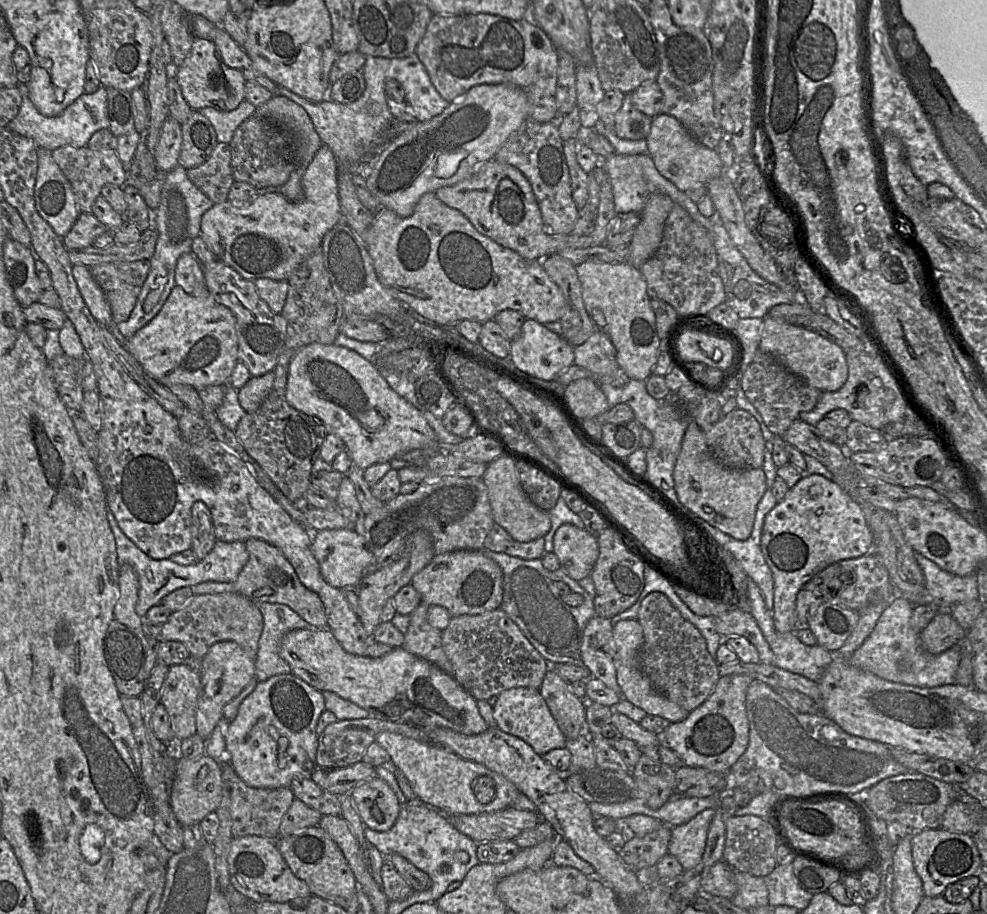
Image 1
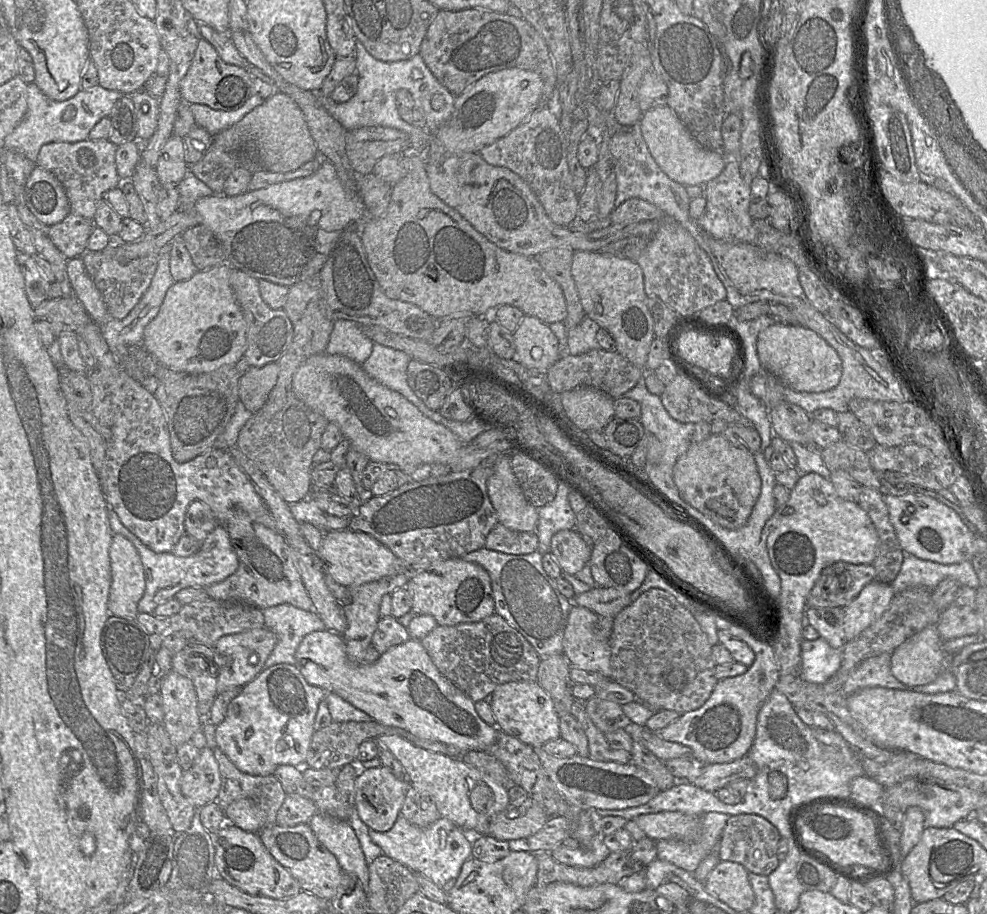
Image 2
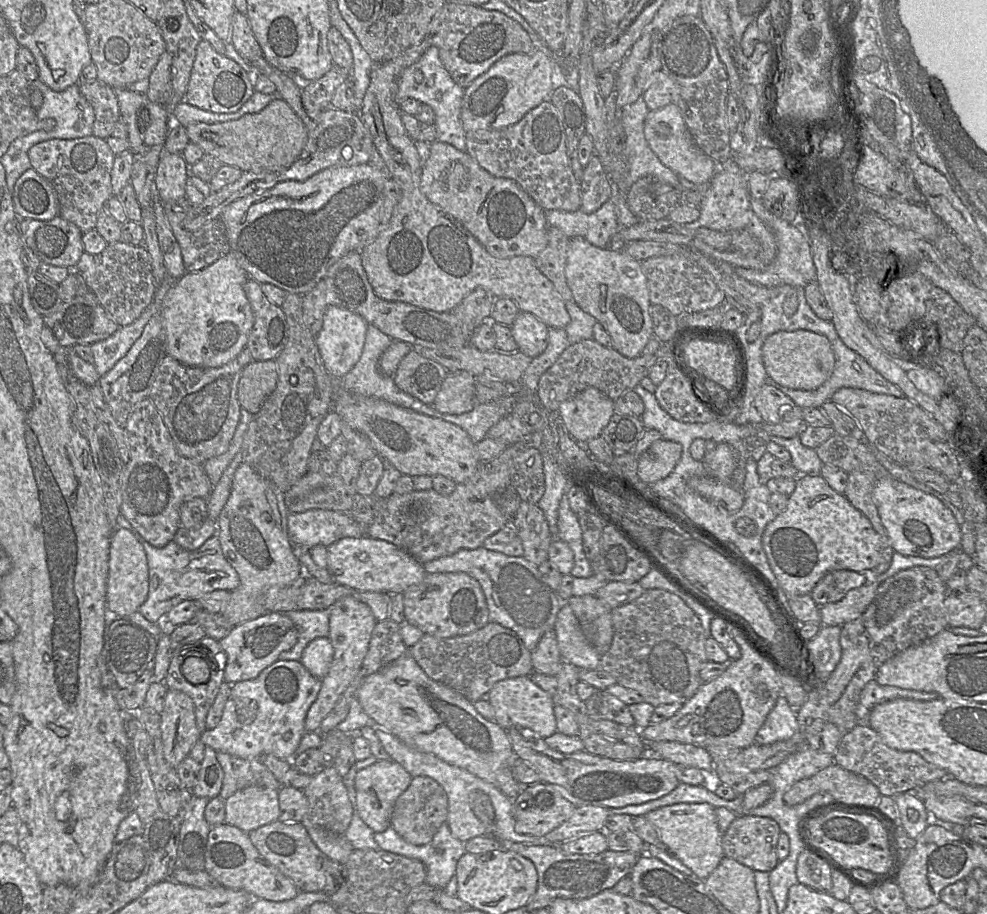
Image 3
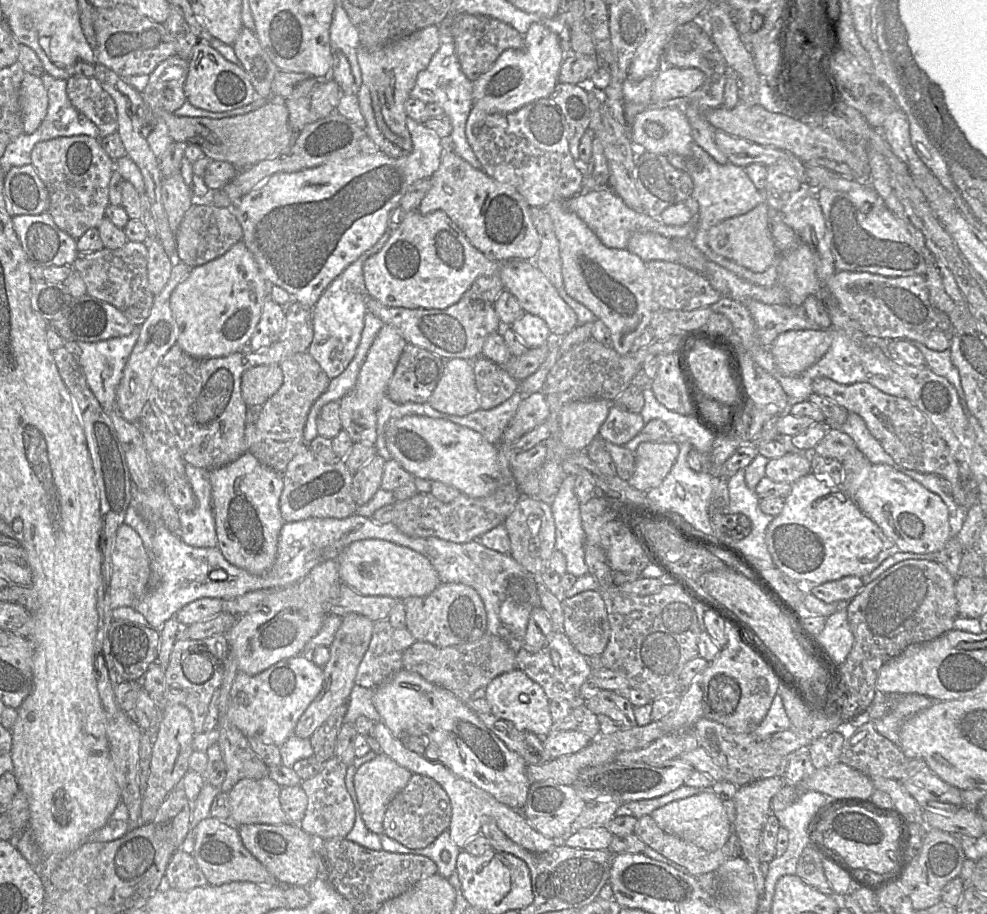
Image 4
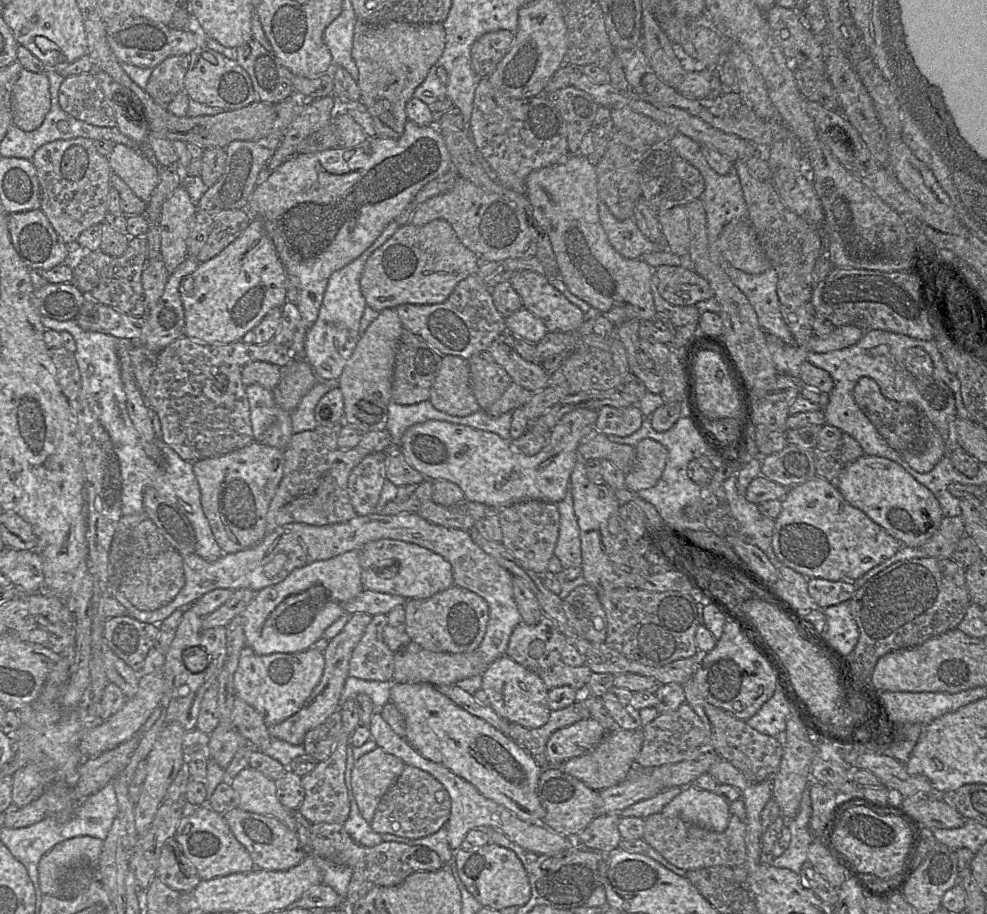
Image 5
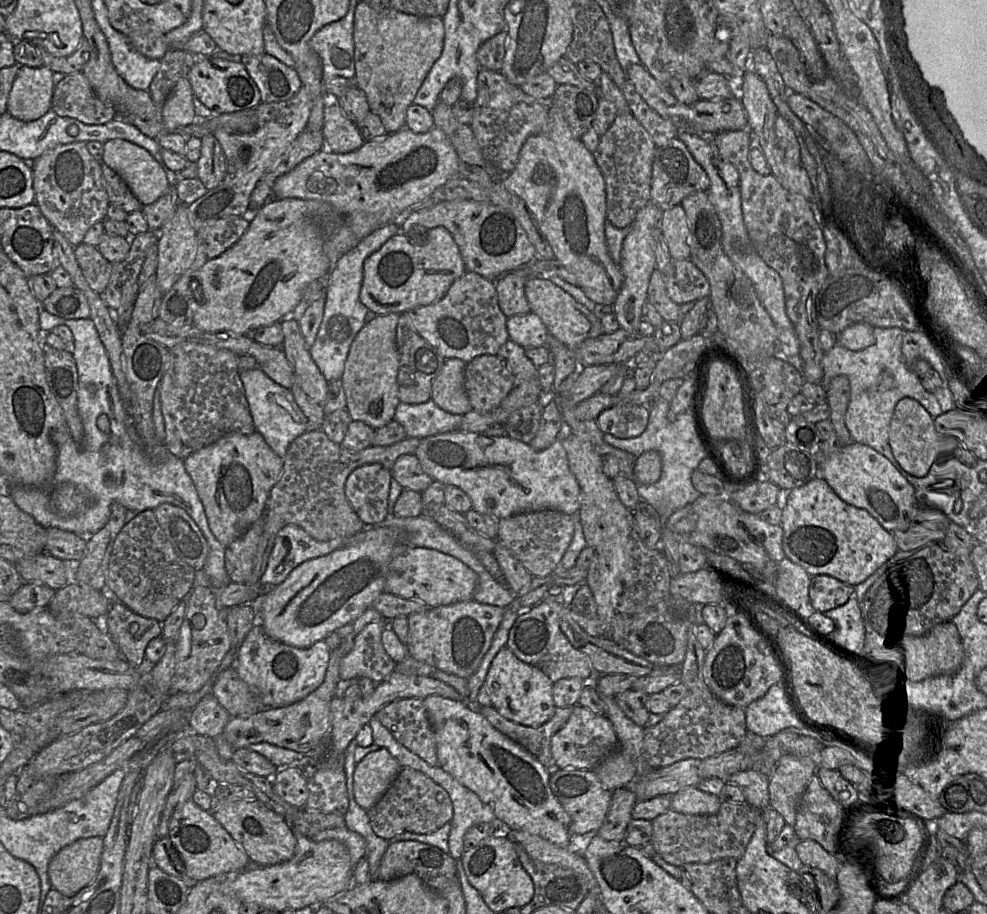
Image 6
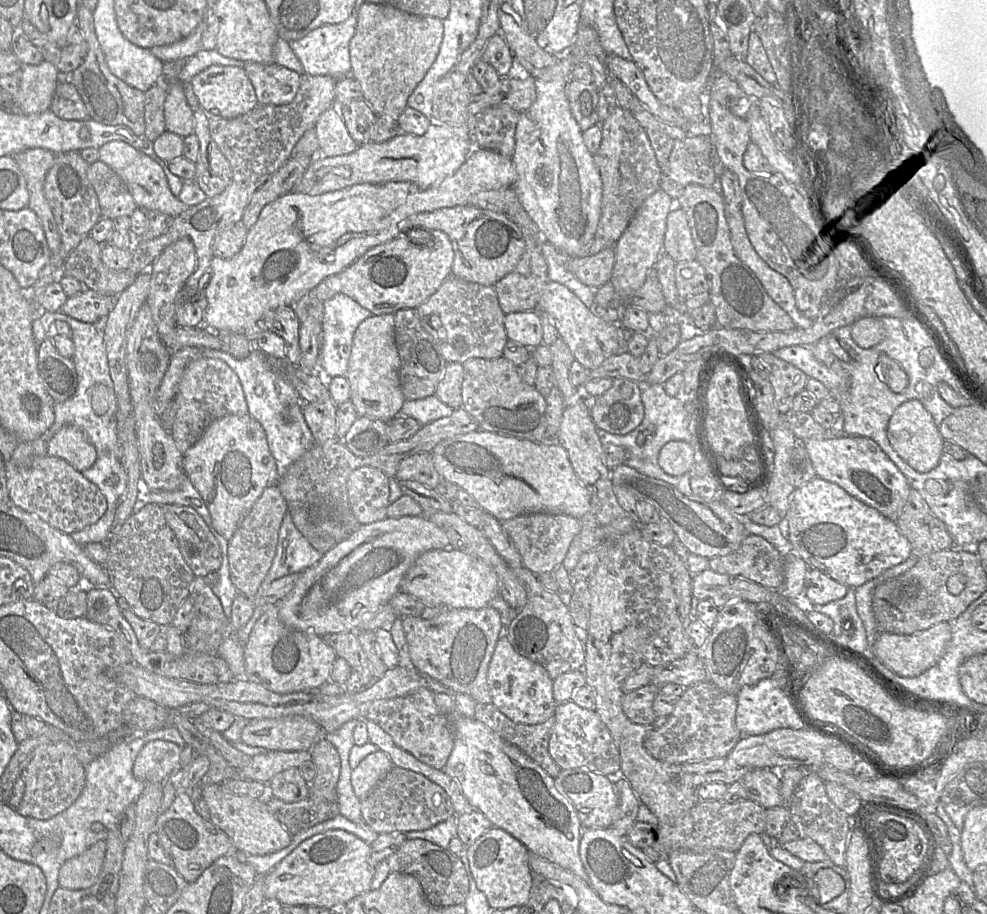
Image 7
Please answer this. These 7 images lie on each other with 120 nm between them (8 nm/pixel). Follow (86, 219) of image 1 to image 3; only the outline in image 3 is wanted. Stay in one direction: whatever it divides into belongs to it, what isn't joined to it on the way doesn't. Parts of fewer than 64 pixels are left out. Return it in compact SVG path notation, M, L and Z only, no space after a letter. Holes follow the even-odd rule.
M60 216L51 220L21 219L20 231L23 243L31 248L41 263L74 269L84 253L83 232L75 224Z

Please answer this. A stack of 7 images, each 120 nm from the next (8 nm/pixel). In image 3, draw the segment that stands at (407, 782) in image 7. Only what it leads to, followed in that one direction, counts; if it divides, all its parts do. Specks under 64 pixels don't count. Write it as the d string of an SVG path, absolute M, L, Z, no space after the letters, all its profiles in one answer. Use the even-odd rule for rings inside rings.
M427 776L413 777L409 787L396 800L390 827L406 842L421 846L430 843L442 824L447 822L448 796L443 787Z

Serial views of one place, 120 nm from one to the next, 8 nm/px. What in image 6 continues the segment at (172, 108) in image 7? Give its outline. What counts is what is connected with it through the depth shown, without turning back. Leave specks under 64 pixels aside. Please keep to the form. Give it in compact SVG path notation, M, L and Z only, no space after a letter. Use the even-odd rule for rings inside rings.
M179 79L161 106L161 116L167 130L181 129L195 120L193 97L188 79Z

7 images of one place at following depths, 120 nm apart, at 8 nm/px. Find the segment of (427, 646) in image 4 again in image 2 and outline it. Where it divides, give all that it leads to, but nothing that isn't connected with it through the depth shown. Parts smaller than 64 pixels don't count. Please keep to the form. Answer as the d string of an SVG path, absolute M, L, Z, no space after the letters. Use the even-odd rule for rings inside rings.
M497 613L479 622L437 625L421 644L438 671L475 703L485 700L501 684L537 681L541 658L525 637Z

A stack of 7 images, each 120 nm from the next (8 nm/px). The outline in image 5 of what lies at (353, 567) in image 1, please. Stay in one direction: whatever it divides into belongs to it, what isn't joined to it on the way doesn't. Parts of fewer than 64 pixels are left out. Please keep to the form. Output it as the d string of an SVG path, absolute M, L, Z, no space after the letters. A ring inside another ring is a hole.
M392 539L365 544L360 550L361 582L364 590L426 600L454 585L452 566L439 554L418 545Z

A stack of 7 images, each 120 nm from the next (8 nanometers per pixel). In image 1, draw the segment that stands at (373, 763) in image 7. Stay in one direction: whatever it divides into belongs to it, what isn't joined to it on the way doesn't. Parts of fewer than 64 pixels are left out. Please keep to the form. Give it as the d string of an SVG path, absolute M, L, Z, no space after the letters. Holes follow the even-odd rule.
M375 776L350 792L363 825L386 832L395 824L401 803L389 785Z

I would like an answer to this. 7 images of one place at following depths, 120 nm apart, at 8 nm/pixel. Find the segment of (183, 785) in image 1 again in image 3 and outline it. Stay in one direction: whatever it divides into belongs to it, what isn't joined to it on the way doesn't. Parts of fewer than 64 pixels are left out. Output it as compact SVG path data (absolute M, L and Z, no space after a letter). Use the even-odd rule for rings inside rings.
M206 746L205 757L200 764L198 780L191 793L194 797L204 797L211 800L220 795L223 778L224 772L216 758L216 751Z

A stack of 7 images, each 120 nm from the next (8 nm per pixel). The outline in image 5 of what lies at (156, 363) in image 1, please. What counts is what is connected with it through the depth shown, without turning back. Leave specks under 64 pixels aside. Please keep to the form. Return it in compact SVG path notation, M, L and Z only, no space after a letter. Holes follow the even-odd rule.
M251 219L239 237L181 280L184 335L207 344L240 341L270 310L284 305L288 279L263 221Z

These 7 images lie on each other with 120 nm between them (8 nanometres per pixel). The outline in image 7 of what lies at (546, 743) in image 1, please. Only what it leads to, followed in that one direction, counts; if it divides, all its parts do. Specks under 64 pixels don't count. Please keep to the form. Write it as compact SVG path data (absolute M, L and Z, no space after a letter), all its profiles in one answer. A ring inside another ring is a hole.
M500 637L497 642L487 682L494 706L516 723L537 725L555 715L558 704L553 696L553 679L542 665L519 654L507 637Z

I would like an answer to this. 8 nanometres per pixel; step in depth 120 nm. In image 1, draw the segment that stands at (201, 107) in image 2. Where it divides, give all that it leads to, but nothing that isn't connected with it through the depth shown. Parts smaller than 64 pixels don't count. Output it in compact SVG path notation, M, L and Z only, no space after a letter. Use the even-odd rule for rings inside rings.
M245 99L232 111L219 111L212 107L204 107L198 111L207 117L213 125L217 141L230 144L235 130L243 121L255 114L256 108Z

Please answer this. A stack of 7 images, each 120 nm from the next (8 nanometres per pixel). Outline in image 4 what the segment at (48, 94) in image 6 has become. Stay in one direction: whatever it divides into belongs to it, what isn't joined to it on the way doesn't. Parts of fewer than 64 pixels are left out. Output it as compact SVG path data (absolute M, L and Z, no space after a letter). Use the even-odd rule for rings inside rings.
M25 73L19 98L24 134L33 134L42 124L48 111L48 93L42 79Z

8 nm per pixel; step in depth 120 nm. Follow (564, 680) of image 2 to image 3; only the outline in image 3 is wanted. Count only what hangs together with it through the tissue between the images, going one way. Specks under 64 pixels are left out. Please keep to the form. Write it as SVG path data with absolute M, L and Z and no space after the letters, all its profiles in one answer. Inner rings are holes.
M554 630L541 637L537 647L531 651L531 661L534 671L538 673L554 676L561 671L562 656Z

